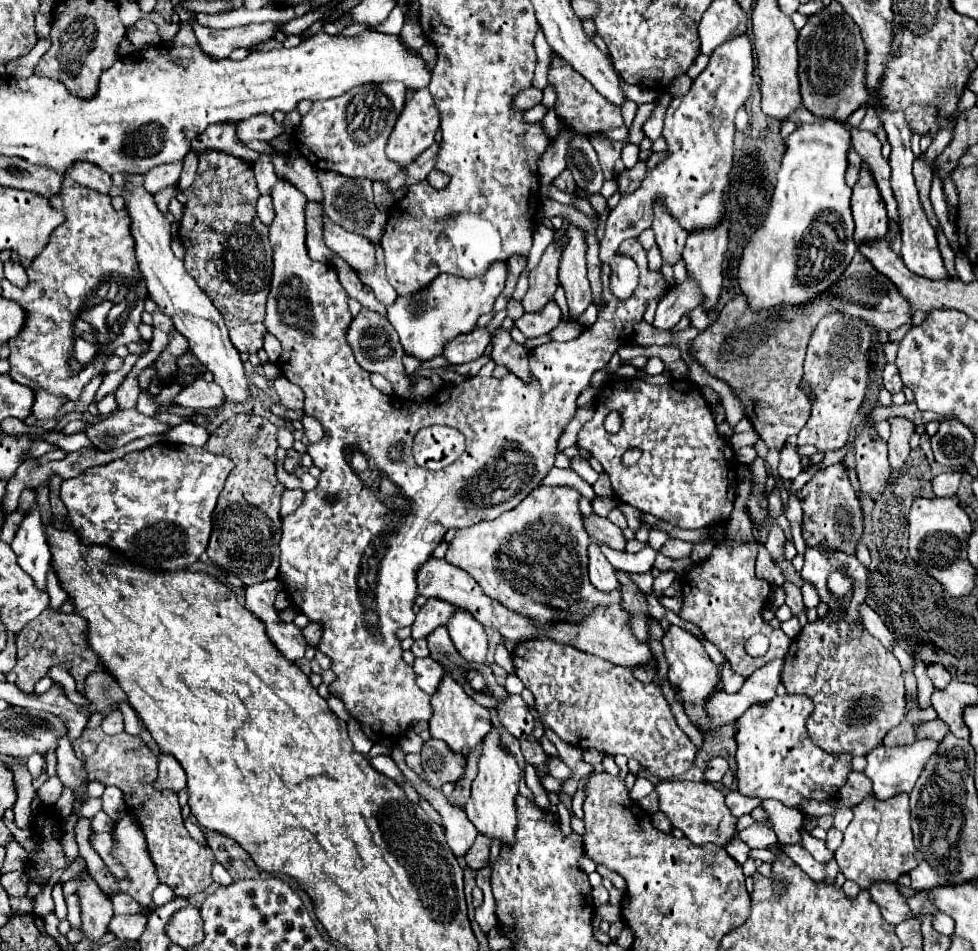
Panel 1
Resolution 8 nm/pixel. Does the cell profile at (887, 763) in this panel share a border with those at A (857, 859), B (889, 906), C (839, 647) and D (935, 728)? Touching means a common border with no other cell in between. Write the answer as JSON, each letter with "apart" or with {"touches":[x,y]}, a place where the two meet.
{"A":{"touches":[889,798]},"B":"apart","C":{"touches":[873,748]},"D":{"touches":[928,738]}}

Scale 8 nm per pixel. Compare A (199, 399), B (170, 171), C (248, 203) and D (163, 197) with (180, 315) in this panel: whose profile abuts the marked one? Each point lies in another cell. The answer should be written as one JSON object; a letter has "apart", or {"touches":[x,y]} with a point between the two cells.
{"A":{"touches":[220,388]},"B":{"touches":[144,186]},"C":{"touches":[213,305]},"D":{"touches":[157,206]}}

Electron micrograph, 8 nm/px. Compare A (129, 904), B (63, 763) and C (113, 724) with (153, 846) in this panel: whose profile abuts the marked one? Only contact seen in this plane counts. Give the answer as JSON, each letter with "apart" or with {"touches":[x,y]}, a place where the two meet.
{"A":"apart","B":{"touches":[81,759]},"C":{"touches":[108,733]}}

